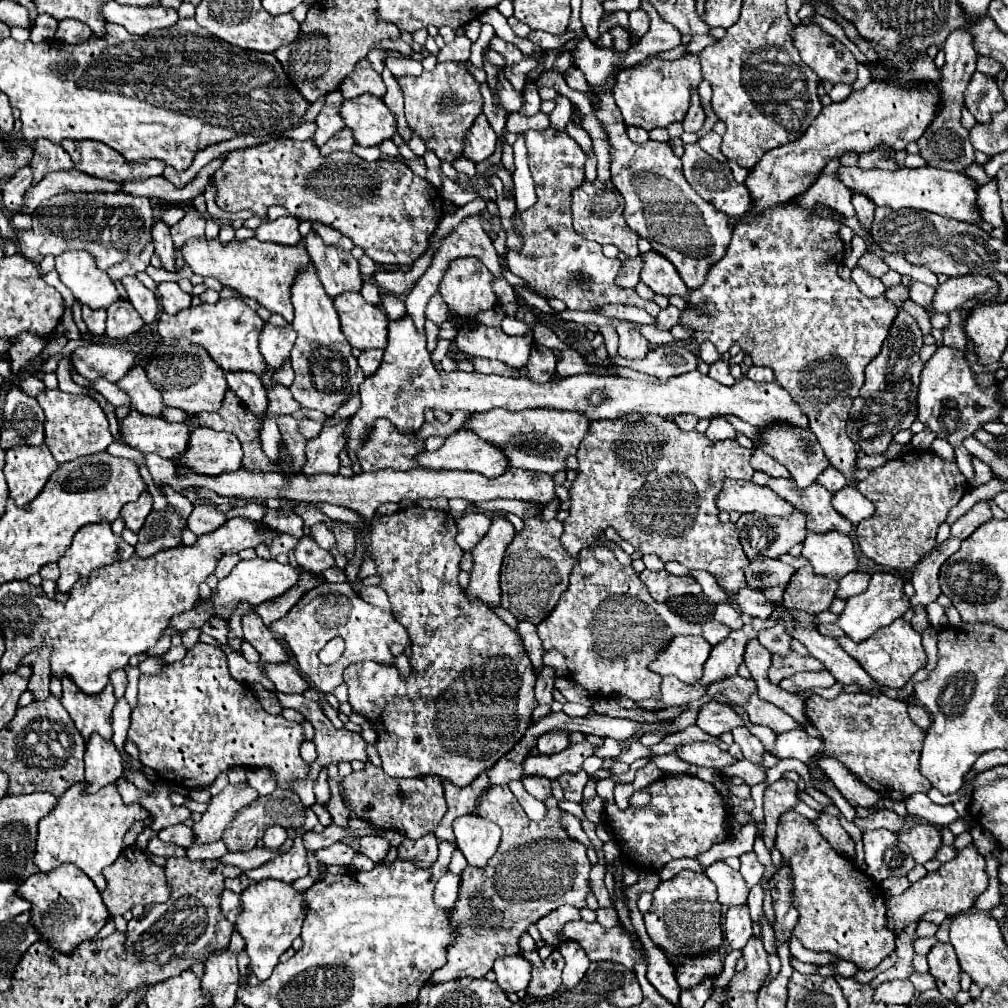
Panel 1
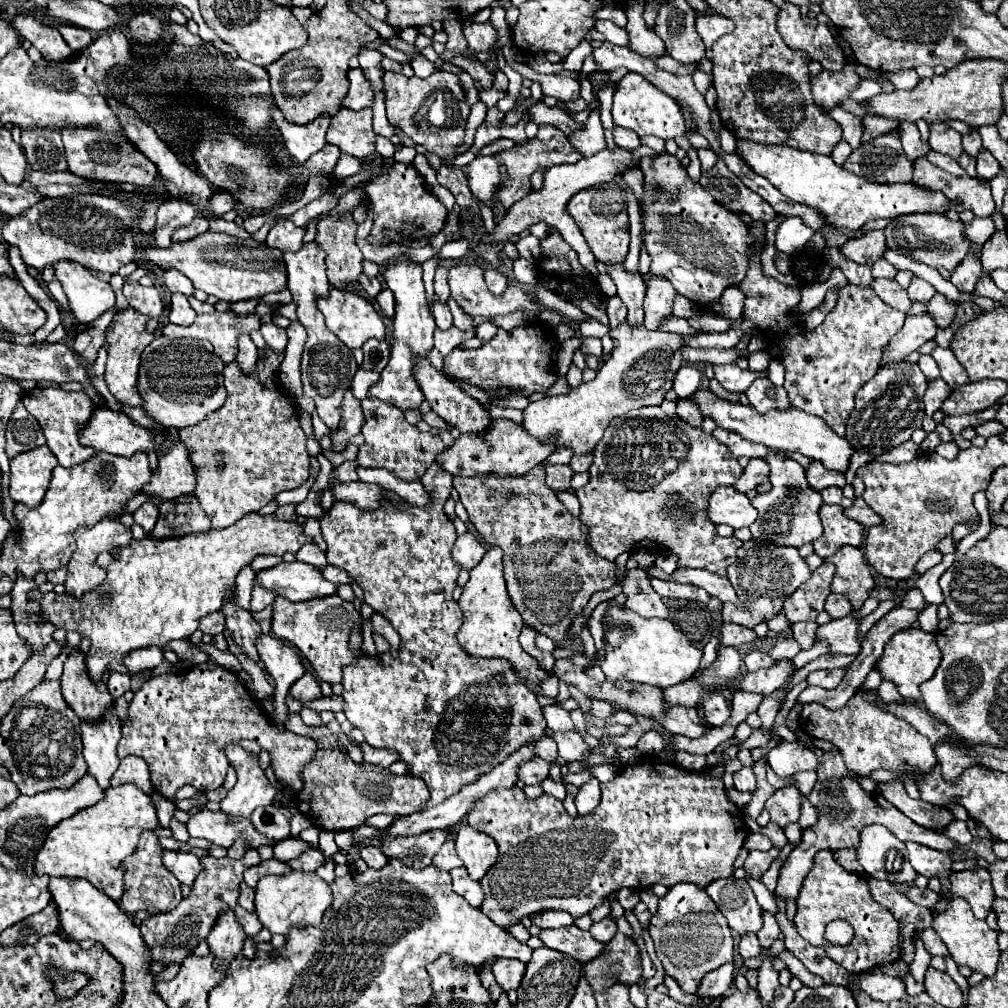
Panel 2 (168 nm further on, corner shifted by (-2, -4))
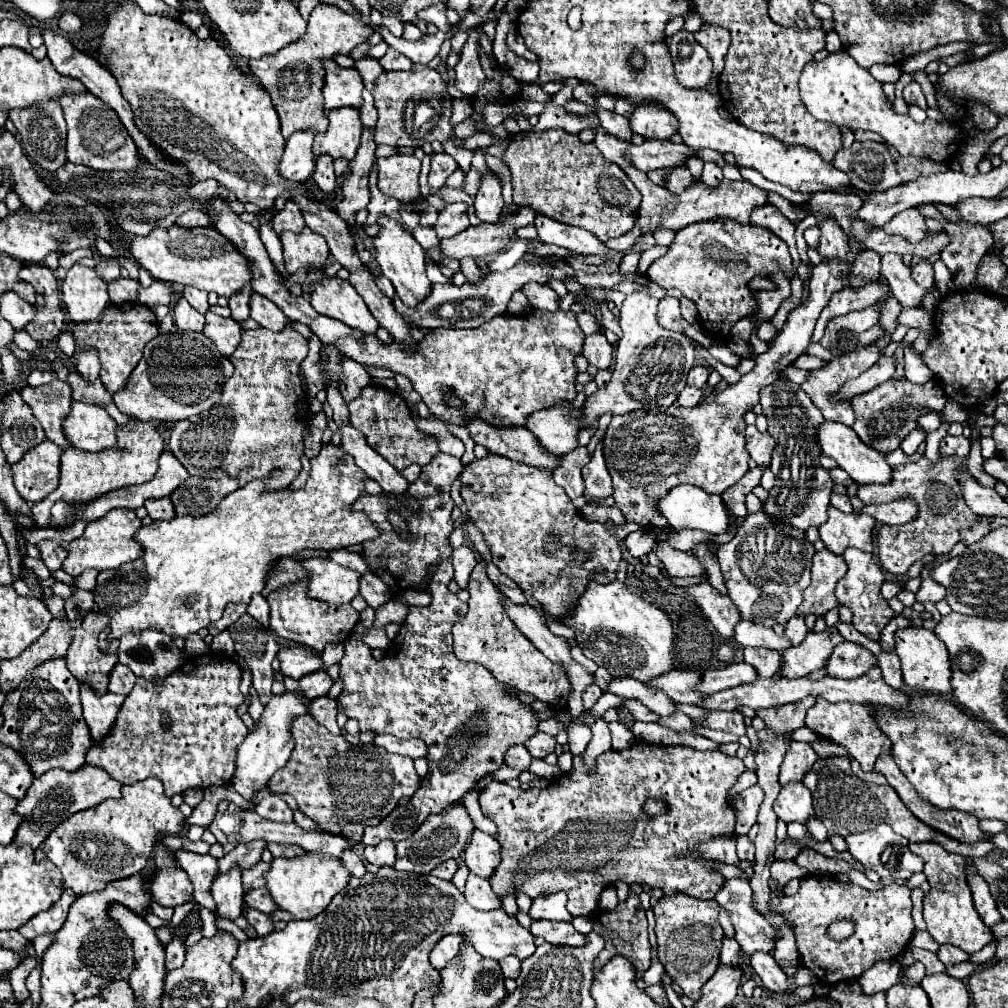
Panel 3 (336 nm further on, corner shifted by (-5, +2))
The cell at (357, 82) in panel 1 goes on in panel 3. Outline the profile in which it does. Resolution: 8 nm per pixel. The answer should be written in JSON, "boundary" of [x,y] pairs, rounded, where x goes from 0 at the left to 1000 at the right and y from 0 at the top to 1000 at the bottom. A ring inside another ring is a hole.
{"boundary":[[[322,59],[322,82],[320,82],[320,94],[322,102],[320,108],[338,108],[338,106],[350,106],[354,108],[358,104],[358,90],[360,90],[360,78],[352,68],[336,66],[332,61]]]}

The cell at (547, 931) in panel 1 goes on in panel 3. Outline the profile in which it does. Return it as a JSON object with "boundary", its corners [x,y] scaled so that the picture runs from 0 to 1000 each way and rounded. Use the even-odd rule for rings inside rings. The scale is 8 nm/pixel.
{"boundary":[[[557,884],[553,888],[539,888],[529,892],[525,910],[527,912],[545,912],[545,914],[566,914],[568,910],[561,902],[563,888]]]}

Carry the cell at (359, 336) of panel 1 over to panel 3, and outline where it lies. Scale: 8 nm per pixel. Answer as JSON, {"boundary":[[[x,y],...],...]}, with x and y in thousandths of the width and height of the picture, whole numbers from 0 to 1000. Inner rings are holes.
{"boundary":[[[332,275],[316,279],[309,291],[309,305],[318,313],[330,314],[360,330],[372,330],[376,326],[376,320],[368,314],[362,299],[346,283],[346,279]]]}

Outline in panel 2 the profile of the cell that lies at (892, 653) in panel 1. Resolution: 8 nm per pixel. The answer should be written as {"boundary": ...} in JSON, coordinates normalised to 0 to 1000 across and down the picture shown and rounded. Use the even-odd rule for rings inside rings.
{"boundary":[[[903,622],[903,624],[895,624],[889,630],[885,630],[885,634],[877,642],[875,652],[869,656],[869,664],[873,666],[877,676],[885,676],[891,682],[893,689],[899,695],[913,695],[911,682],[913,682],[913,678],[921,676],[927,670],[931,658],[933,658],[933,644],[929,640],[927,630],[923,630],[915,624]]]}

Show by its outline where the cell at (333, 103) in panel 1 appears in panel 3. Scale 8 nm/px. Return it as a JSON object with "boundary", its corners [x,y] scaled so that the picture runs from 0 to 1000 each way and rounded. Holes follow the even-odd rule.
{"boundary":[[[297,130],[291,132],[283,144],[283,152],[277,162],[277,174],[291,182],[303,182],[311,170],[311,132]]]}

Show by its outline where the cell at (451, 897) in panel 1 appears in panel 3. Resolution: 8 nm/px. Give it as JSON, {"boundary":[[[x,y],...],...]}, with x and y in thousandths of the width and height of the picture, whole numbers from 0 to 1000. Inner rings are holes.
{"boundary":[[[465,866],[463,870],[463,882],[461,882],[463,894],[475,902],[475,904],[489,904],[497,902],[497,892],[495,888],[487,882],[487,876],[471,866]]]}

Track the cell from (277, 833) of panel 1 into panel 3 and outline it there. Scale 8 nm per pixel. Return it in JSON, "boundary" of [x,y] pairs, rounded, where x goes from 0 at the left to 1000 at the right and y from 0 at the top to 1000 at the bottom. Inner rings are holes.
{"boundary":[[[267,789],[263,793],[259,793],[253,801],[253,805],[267,814],[275,814],[275,816],[285,816],[291,814],[291,805],[287,803],[287,799],[277,791],[277,789]]]}

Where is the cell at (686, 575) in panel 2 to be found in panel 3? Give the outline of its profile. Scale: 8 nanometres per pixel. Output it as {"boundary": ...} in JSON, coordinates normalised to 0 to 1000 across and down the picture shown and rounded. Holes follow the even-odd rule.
{"boundary":[[[650,539],[646,545],[654,557],[658,557],[658,561],[662,563],[666,572],[684,572],[684,570],[701,570],[697,561],[693,561],[689,551],[672,547],[670,543],[662,541],[662,539]]]}

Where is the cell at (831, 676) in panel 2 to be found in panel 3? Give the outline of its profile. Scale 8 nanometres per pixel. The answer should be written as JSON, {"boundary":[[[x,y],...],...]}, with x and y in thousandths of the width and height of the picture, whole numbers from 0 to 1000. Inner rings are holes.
{"boundary":[[[836,636],[826,644],[824,656],[818,660],[818,664],[820,670],[844,674],[858,670],[860,664],[866,664],[868,660],[870,660],[870,652],[862,644],[844,636]]]}

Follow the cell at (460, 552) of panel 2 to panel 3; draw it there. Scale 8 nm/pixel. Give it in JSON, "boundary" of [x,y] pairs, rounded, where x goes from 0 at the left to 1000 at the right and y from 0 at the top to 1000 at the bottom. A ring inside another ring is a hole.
{"boundary":[[[457,541],[449,547],[449,563],[451,563],[449,576],[455,580],[455,584],[463,584],[465,570],[471,561],[473,561],[473,553],[465,541]]]}

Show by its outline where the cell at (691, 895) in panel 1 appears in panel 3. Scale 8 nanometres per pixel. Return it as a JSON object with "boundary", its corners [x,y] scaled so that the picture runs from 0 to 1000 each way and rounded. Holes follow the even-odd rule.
{"boundary":[[[670,886],[666,890],[656,890],[648,900],[648,906],[652,914],[652,945],[660,959],[660,965],[678,981],[684,991],[693,993],[695,979],[707,969],[713,957],[713,938],[717,932],[717,922],[713,918],[711,894],[695,894],[689,890],[682,890],[680,886]]]}

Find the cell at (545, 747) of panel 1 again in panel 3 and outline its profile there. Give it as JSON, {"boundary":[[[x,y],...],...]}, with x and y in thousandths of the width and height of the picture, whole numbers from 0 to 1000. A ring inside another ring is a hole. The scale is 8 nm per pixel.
{"boundary":[[[533,727],[525,735],[521,735],[519,739],[527,747],[527,751],[541,753],[551,743],[551,731],[549,729],[541,729],[541,727]]]}

